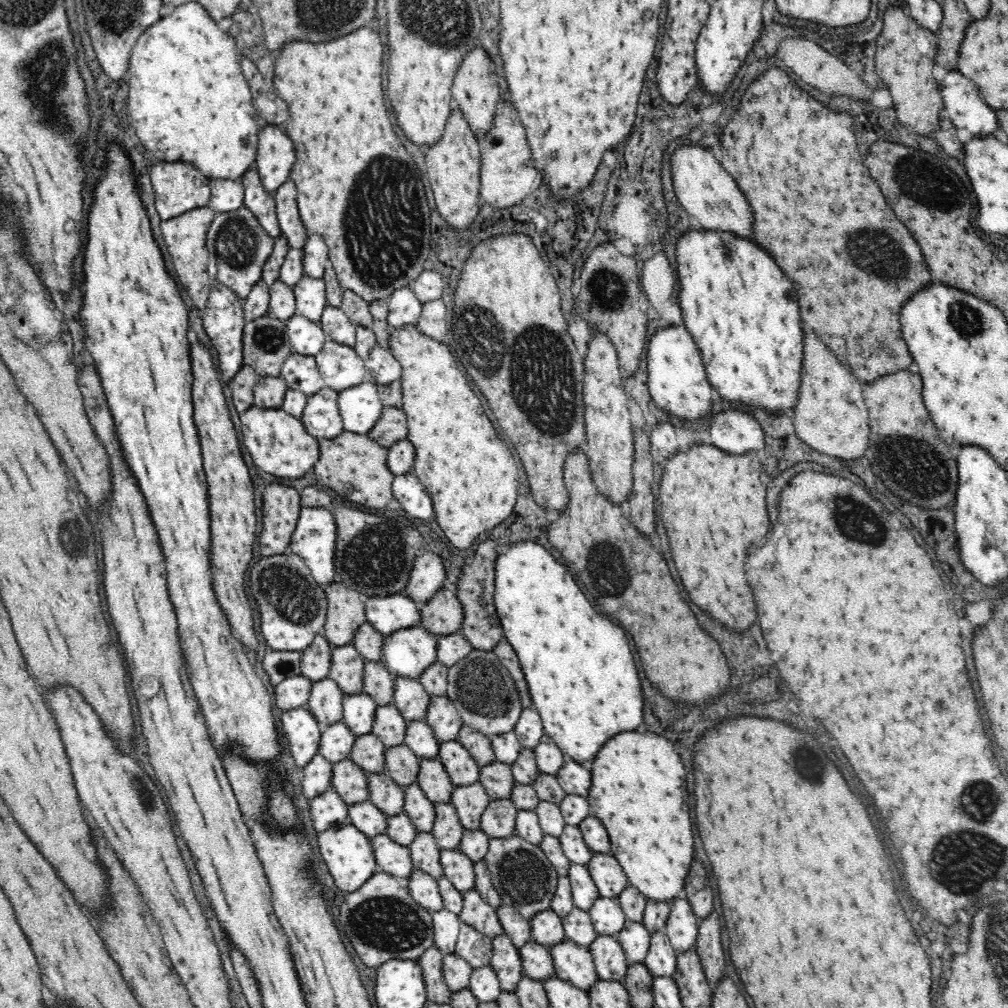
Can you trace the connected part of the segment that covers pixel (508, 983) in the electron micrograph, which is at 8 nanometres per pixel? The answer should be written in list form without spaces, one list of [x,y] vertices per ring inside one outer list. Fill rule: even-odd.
[[[506,935],[492,939],[491,968],[500,981],[502,990],[515,992],[518,982],[522,980],[523,969],[520,951]]]

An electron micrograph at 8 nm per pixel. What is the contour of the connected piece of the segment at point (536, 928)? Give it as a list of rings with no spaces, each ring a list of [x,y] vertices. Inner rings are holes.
[[[551,908],[530,918],[530,932],[534,941],[549,948],[566,939],[562,919]]]

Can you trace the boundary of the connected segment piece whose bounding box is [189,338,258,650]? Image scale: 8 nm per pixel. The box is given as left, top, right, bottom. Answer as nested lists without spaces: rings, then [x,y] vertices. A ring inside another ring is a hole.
[[[190,338],[191,369],[193,373],[192,402],[210,501],[210,563],[212,586],[230,626],[240,634],[241,643],[257,650],[256,614],[248,600],[244,576],[252,563],[252,548],[256,542],[256,515],[254,515],[254,487],[248,467],[244,463],[240,442],[230,419],[222,385],[212,363],[212,354],[206,344]]]

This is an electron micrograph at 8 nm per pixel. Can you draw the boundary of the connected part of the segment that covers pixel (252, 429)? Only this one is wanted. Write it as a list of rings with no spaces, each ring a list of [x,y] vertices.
[[[251,408],[240,415],[244,446],[260,473],[278,478],[302,478],[311,472],[319,458],[318,441],[303,425],[303,422],[283,409]]]

